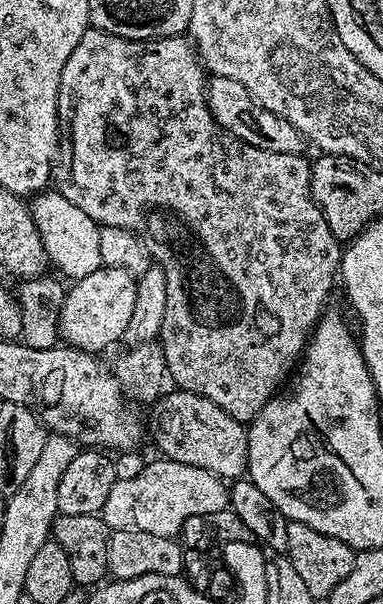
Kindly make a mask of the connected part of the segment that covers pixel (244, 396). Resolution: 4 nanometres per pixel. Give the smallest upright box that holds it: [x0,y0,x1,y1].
[57,26,341,422]

